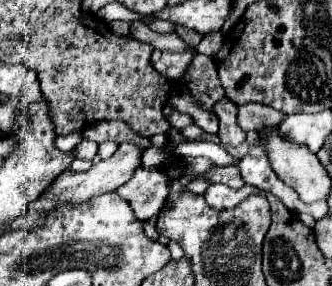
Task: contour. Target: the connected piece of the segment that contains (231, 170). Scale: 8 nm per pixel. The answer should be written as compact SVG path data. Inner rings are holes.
M211 167L211 171L205 175L209 183L225 183L225 185L243 185L241 173L237 167Z

